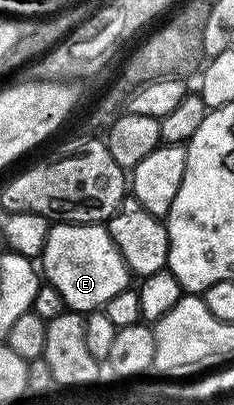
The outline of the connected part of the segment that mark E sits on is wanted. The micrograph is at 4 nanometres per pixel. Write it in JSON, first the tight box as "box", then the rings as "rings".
{"box":[41,222,129,312],"rings":[[[72,222],[52,225],[41,255],[41,274],[59,293],[71,312],[99,312],[117,292],[128,289],[129,271],[106,225],[82,226]]]}

